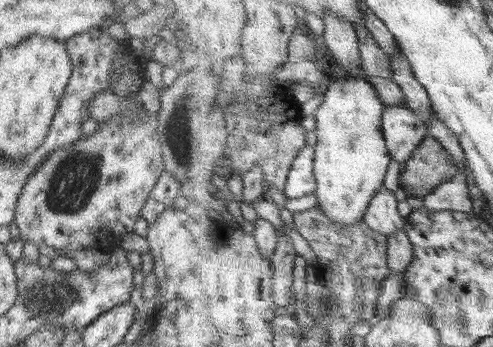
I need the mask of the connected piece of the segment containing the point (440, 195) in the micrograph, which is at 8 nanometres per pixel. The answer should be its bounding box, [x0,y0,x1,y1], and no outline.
[424,171,473,213]

